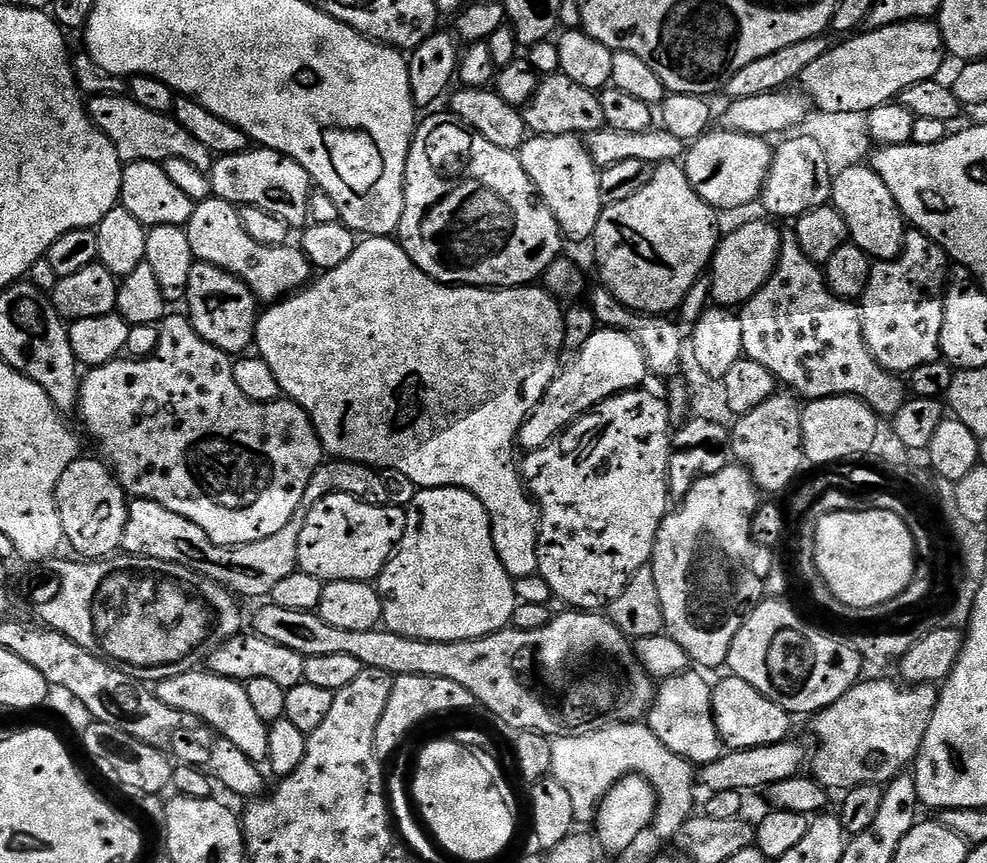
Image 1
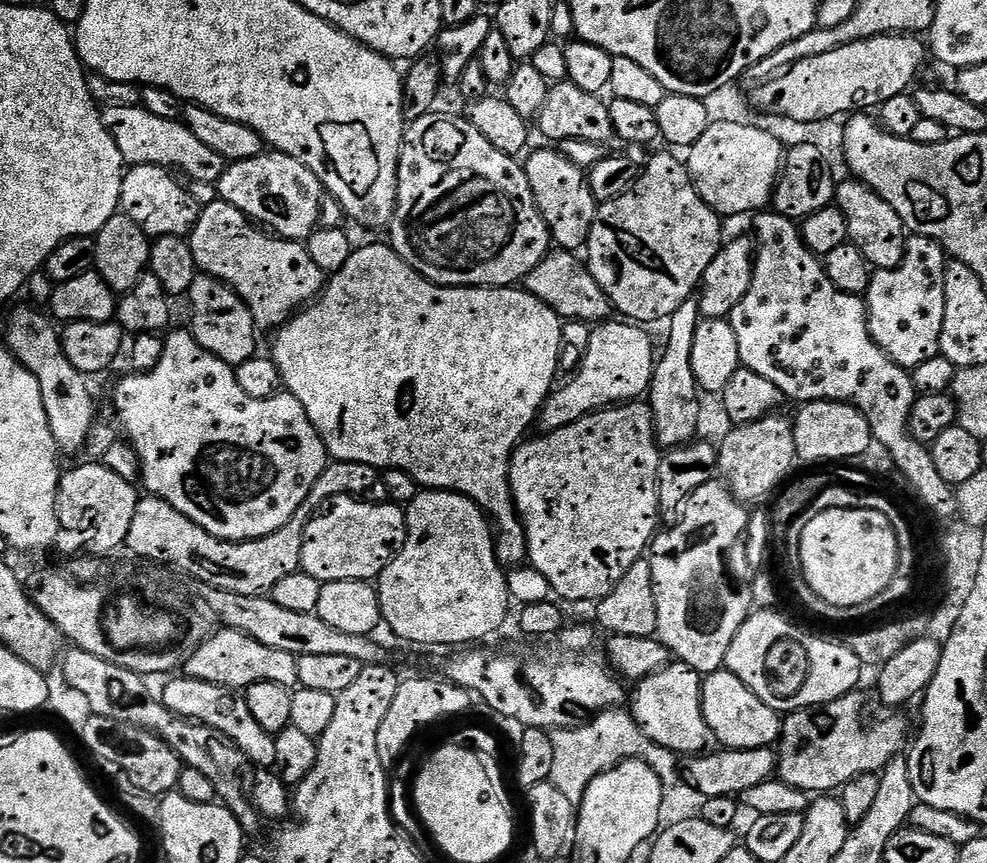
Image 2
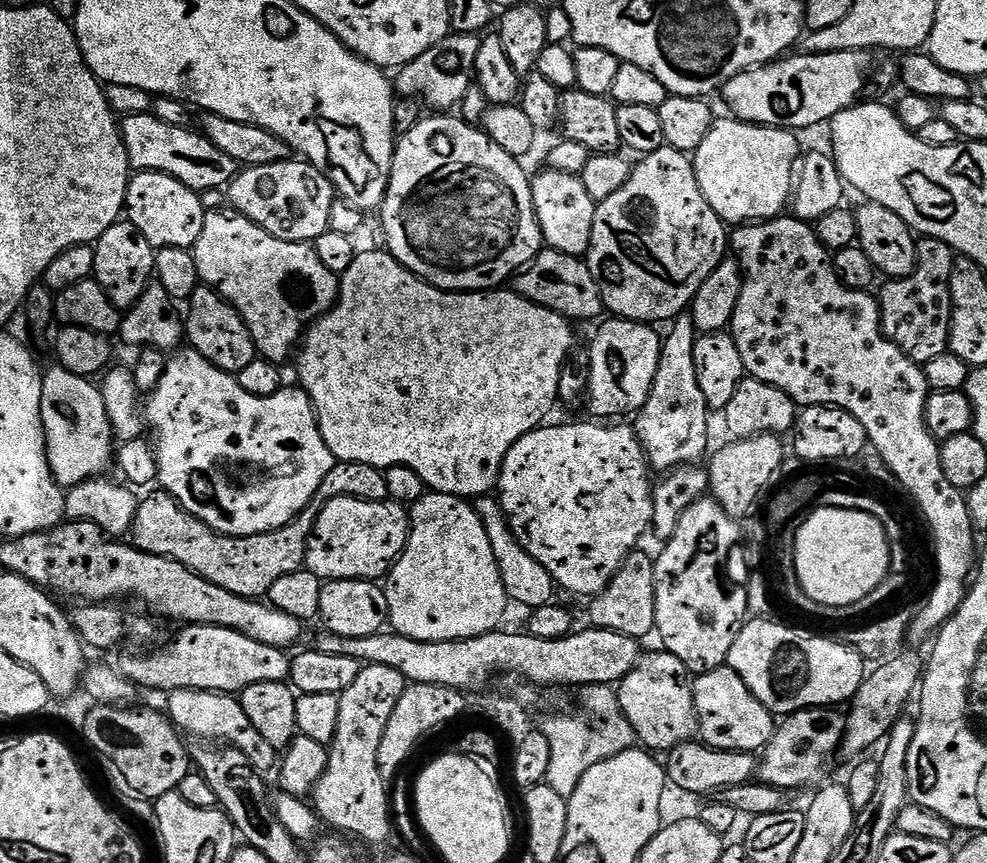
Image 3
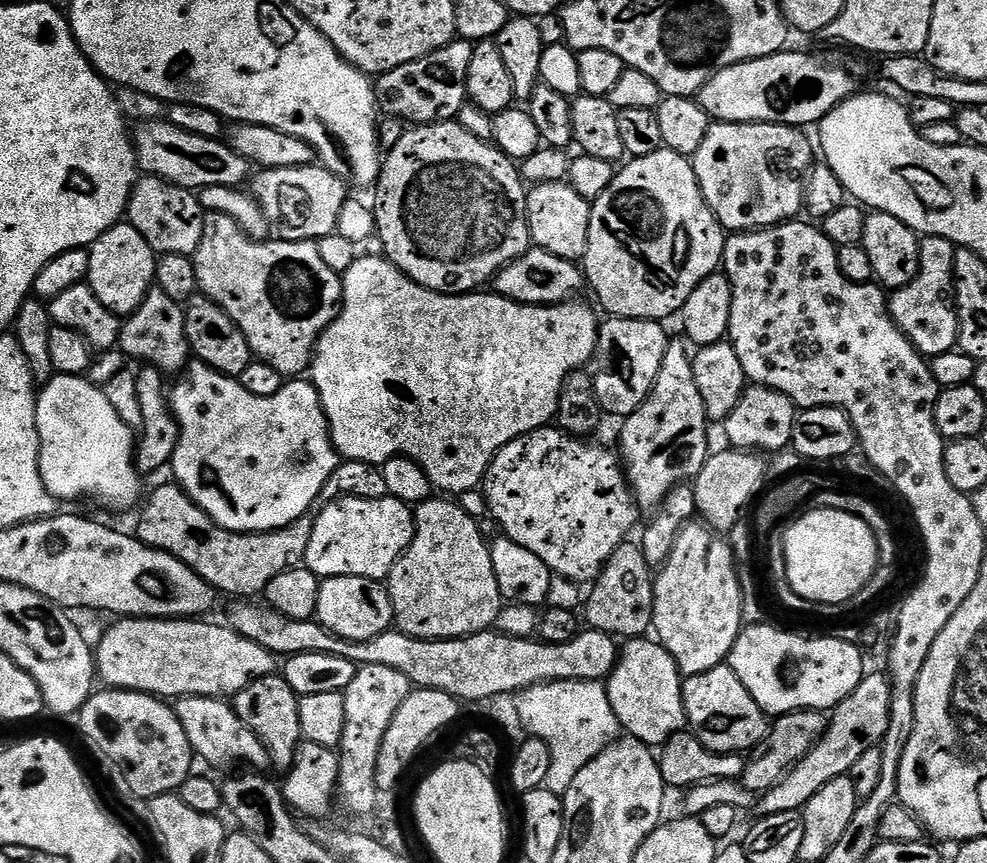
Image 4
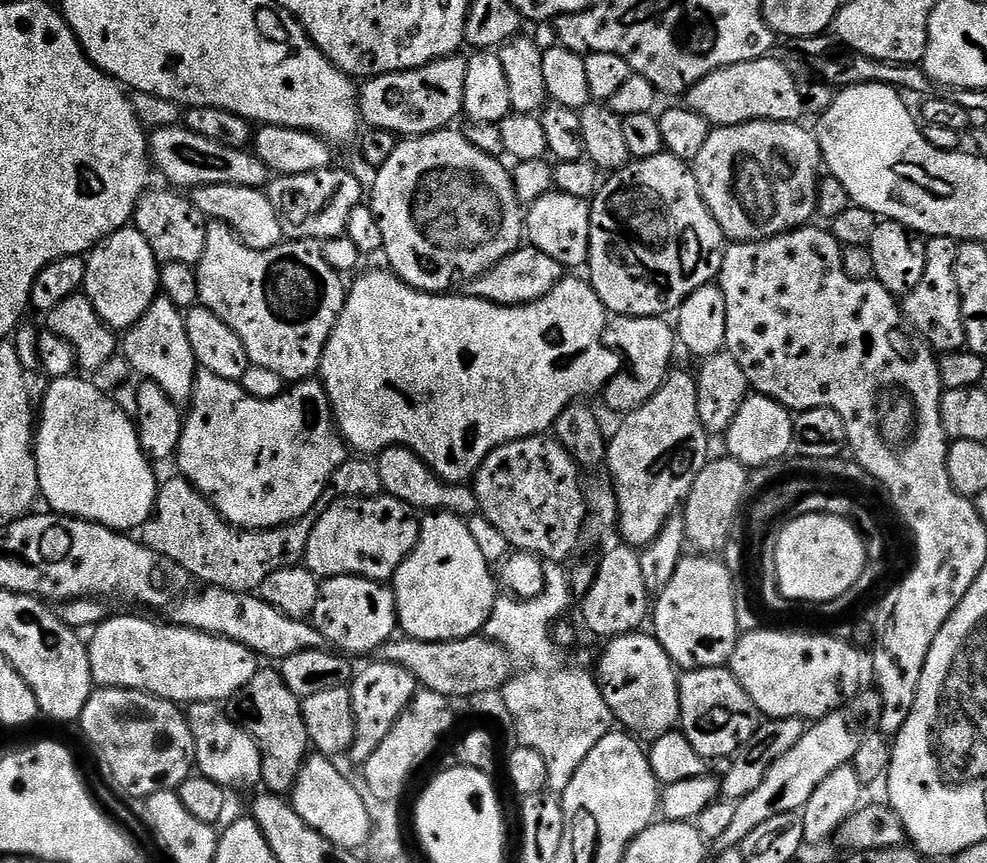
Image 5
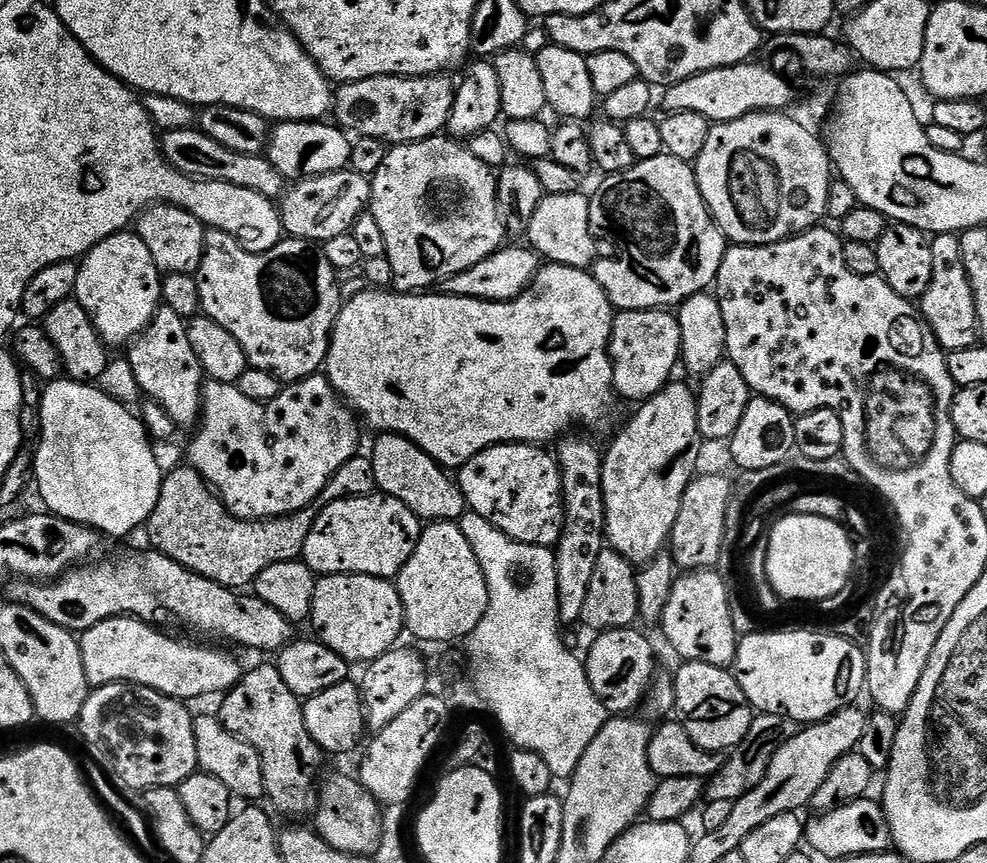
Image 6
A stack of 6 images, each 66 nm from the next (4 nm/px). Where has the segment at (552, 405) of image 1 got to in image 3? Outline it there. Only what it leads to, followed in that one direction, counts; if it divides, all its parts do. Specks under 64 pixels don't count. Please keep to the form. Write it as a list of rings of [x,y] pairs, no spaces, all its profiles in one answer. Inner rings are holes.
[[[608,318],[608,321],[601,326],[596,332],[596,337],[593,338],[592,344],[590,343],[590,363],[588,366],[588,395],[586,397],[586,405],[593,412],[593,417],[596,418],[624,418],[627,412],[631,414],[639,413],[643,408],[646,398],[650,394],[650,390],[654,386],[654,378],[658,374],[658,362],[660,361],[660,345],[662,343],[661,333],[656,333],[657,329],[651,324],[641,324],[638,320],[621,320],[619,318]]]

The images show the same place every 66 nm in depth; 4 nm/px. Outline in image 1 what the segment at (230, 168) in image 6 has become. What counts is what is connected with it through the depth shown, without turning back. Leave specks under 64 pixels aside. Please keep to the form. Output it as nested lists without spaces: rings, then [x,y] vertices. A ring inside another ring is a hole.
[[[93,96],[87,101],[86,107],[92,124],[99,132],[106,134],[106,138],[110,138],[114,150],[119,154],[124,164],[133,164],[136,160],[154,160],[157,162],[181,160],[182,163],[189,164],[190,167],[197,168],[204,174],[211,173],[214,163],[212,151],[206,146],[202,146],[202,142],[198,142],[198,138],[194,138],[194,134],[190,134],[190,130],[183,128],[171,115],[146,110],[146,106],[138,106],[138,102],[134,102],[128,96]]]

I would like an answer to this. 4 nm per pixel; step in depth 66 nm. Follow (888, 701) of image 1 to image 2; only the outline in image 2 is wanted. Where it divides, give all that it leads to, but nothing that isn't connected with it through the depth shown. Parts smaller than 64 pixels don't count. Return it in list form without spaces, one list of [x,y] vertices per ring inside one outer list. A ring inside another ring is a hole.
[[[860,690],[848,692],[842,698],[834,698],[834,702],[826,702],[813,708],[799,708],[796,712],[787,713],[787,715],[783,717],[780,726],[780,739],[778,741],[778,779],[809,794],[832,794],[837,790],[843,789],[844,785],[851,782],[854,778],[858,778],[861,774],[870,774],[871,772],[879,774],[883,772],[885,766],[888,765],[895,756],[901,755],[901,753],[905,751],[906,745],[910,740],[907,722],[904,721],[902,717],[896,716],[900,714],[888,715],[892,716],[884,716],[881,720],[868,721],[867,718],[864,717],[864,696],[860,693]]]

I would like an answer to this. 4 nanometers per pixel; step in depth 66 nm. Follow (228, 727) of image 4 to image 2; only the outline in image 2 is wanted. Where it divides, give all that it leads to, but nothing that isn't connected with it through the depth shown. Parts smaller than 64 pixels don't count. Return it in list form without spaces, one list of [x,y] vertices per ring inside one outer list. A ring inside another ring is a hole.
[[[180,674],[177,680],[172,680],[165,686],[162,701],[174,715],[184,716],[188,720],[221,731],[251,763],[252,760],[256,763],[254,765],[257,769],[275,769],[276,737],[273,733],[262,730],[262,726],[258,726],[254,714],[250,714],[246,698],[239,691]]]

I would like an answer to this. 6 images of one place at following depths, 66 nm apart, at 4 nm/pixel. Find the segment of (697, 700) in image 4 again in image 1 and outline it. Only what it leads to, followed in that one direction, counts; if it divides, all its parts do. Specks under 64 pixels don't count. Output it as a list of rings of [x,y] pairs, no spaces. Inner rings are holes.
[[[728,674],[725,680],[715,681],[712,690],[712,709],[715,722],[720,731],[720,739],[729,749],[757,748],[758,746],[770,746],[780,744],[789,739],[793,717],[770,698],[766,698],[750,682],[742,678]]]

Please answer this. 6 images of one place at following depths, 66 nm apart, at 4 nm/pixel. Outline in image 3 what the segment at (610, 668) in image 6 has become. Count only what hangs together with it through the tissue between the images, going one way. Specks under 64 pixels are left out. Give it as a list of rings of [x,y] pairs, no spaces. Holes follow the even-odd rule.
[[[657,650],[641,655],[640,661],[618,685],[622,714],[636,732],[637,741],[656,754],[667,754],[674,746],[689,743],[697,735],[693,677],[674,654]]]

